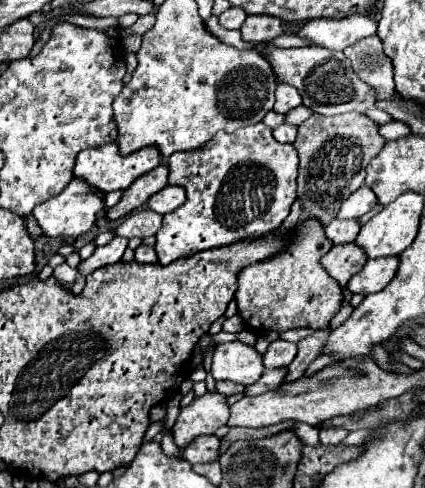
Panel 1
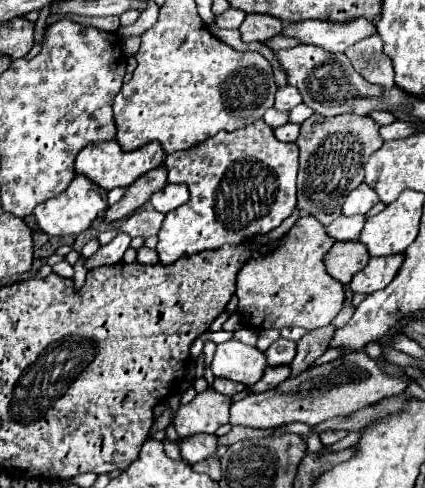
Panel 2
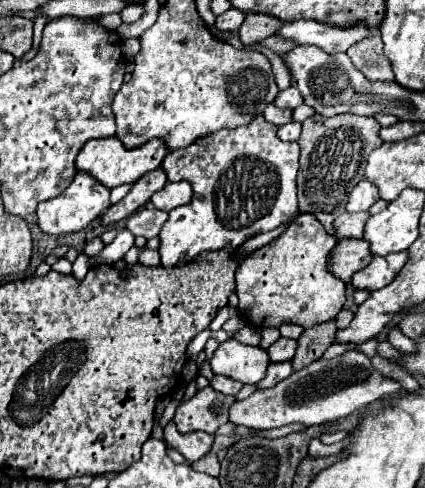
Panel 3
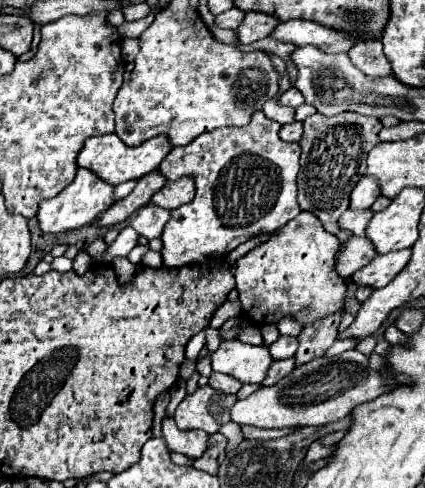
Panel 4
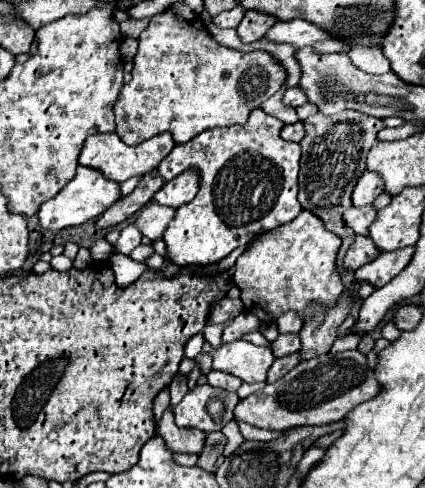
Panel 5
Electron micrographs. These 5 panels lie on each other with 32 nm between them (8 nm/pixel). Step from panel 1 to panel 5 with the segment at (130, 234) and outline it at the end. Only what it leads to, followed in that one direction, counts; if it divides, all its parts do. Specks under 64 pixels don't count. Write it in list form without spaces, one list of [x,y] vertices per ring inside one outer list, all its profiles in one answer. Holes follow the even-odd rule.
[[[152,202],[140,210],[140,214],[136,216],[136,224],[144,236],[148,236],[150,240],[160,240],[164,236],[164,230],[172,222],[174,214],[176,208]]]

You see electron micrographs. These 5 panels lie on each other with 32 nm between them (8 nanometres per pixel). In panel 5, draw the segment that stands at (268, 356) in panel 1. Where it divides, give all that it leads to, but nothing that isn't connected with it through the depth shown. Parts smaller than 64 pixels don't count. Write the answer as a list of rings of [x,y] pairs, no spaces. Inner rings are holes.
[[[280,334],[272,342],[272,352],[274,356],[288,356],[292,352],[300,350],[300,336],[298,334]]]

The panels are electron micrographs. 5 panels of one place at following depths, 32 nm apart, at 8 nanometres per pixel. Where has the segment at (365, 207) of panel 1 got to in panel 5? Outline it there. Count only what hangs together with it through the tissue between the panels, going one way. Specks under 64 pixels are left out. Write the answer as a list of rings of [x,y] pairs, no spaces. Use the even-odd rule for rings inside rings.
[[[364,170],[364,174],[360,176],[354,194],[352,194],[352,204],[354,206],[366,206],[372,204],[374,198],[384,192],[384,180],[380,174],[372,172],[372,170]]]

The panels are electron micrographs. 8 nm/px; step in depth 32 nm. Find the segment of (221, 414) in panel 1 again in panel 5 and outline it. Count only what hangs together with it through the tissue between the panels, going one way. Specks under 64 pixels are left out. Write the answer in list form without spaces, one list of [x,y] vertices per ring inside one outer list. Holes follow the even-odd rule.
[[[198,384],[194,386],[184,398],[182,402],[174,408],[174,416],[176,416],[176,424],[184,426],[184,428],[198,428],[204,432],[214,432],[220,430],[224,424],[228,424],[234,418],[234,406],[238,404],[238,396],[224,390],[224,388],[214,388],[210,384]],[[210,398],[218,398],[224,402],[224,412],[218,420],[214,420],[208,414],[208,400]]]

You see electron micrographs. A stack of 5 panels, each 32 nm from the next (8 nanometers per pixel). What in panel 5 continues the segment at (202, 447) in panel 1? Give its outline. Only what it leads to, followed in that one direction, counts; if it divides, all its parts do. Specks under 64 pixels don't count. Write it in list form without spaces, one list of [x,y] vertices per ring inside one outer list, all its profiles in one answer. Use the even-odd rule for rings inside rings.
[[[170,408],[164,410],[160,424],[158,424],[158,434],[164,438],[166,446],[172,452],[188,452],[188,454],[200,454],[204,446],[204,432],[196,428],[180,428],[174,422],[174,412]]]

